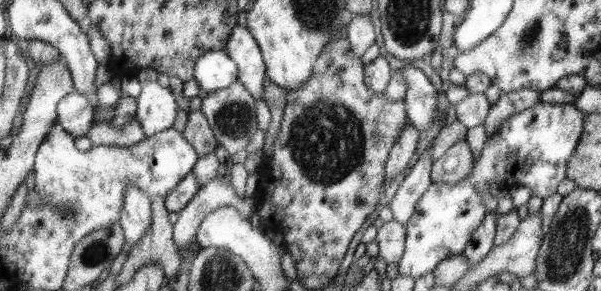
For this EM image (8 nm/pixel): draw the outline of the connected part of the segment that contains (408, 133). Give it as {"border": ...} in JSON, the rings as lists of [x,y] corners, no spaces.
{"border":[[[409,122],[402,127],[400,136],[389,152],[389,161],[385,163],[385,177],[389,179],[396,177],[399,180],[402,178],[401,172],[405,172],[417,151],[420,134],[421,131],[417,131]]]}

